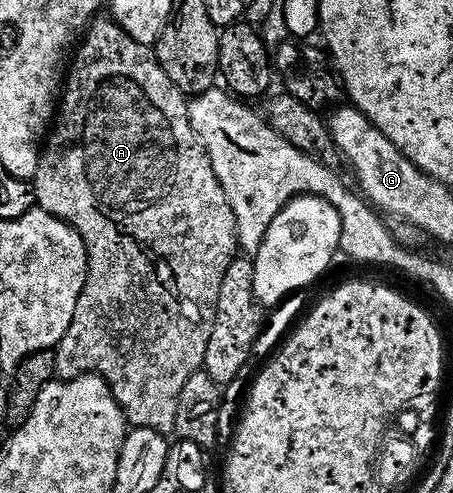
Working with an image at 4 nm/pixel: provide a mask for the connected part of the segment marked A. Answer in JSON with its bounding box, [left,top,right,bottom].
[34,16,240,435]

